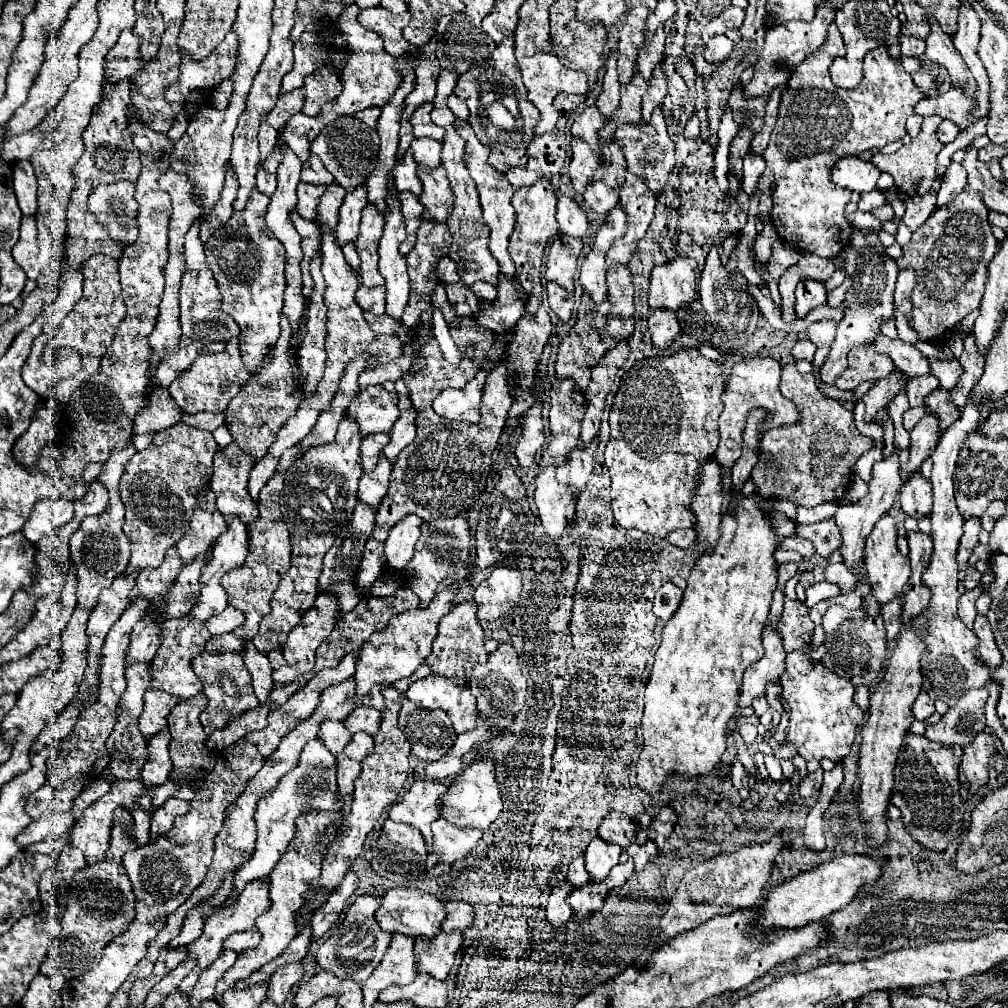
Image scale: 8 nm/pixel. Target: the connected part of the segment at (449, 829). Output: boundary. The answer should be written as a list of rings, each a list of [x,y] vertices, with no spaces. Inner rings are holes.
[[[437,818],[431,824],[433,830],[433,848],[431,852],[441,860],[441,862],[455,862],[473,850],[473,846],[481,838],[481,830],[475,828],[457,828],[449,824],[445,818]]]

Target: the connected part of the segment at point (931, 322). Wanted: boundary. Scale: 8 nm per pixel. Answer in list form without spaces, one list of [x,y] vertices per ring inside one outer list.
[[[969,196],[967,200],[963,198],[959,208],[957,208],[957,198],[953,202],[937,208],[929,216],[929,220],[913,232],[909,244],[903,246],[903,256],[897,258],[895,264],[899,270],[913,268],[915,276],[917,276],[917,284],[915,284],[913,296],[911,296],[911,306],[913,306],[911,324],[913,324],[919,340],[935,344],[937,338],[953,332],[953,328],[957,328],[957,324],[969,312],[979,308],[983,292],[985,292],[985,282],[987,282],[987,264],[995,256],[993,240],[995,240],[995,236],[991,234],[991,226],[987,222],[987,208],[981,204],[981,200],[973,200],[973,196]]]

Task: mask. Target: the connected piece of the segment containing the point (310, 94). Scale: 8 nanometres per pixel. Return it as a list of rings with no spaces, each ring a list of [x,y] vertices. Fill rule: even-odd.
[[[319,68],[317,72],[309,74],[305,78],[305,106],[303,106],[303,114],[307,116],[317,116],[317,112],[321,110],[321,106],[325,102],[335,100],[341,94],[341,80],[337,76],[337,72],[329,72],[329,68]]]

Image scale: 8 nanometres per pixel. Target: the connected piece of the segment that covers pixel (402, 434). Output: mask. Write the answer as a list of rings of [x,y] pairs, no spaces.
[[[407,394],[399,396],[399,410],[401,410],[401,416],[399,416],[399,420],[393,424],[393,428],[389,432],[391,440],[383,448],[383,454],[391,462],[395,462],[397,456],[399,456],[399,452],[409,442],[413,442],[413,438],[415,438],[415,408],[413,408],[413,404],[411,404],[411,400],[409,400]]]

